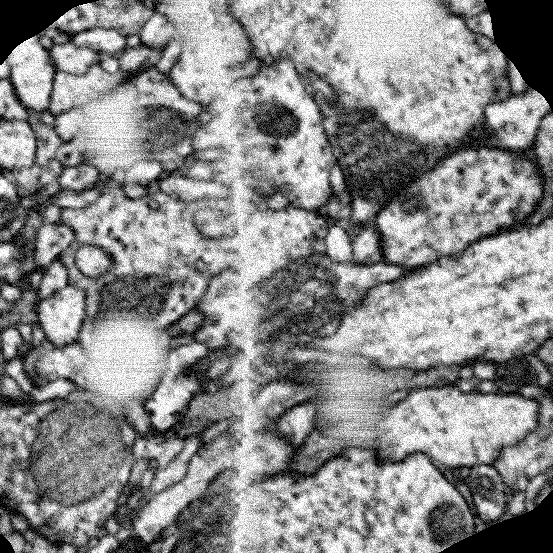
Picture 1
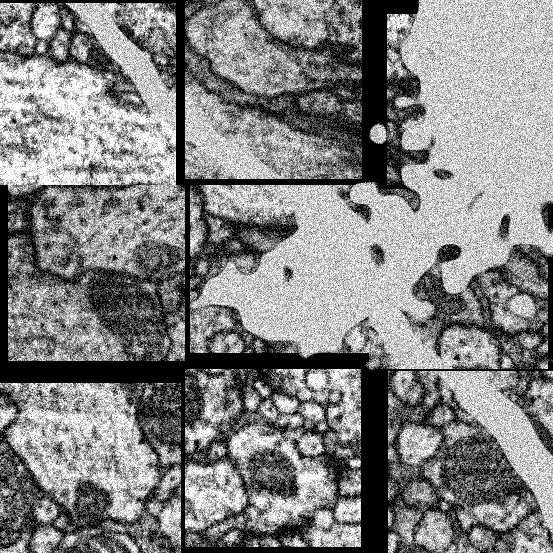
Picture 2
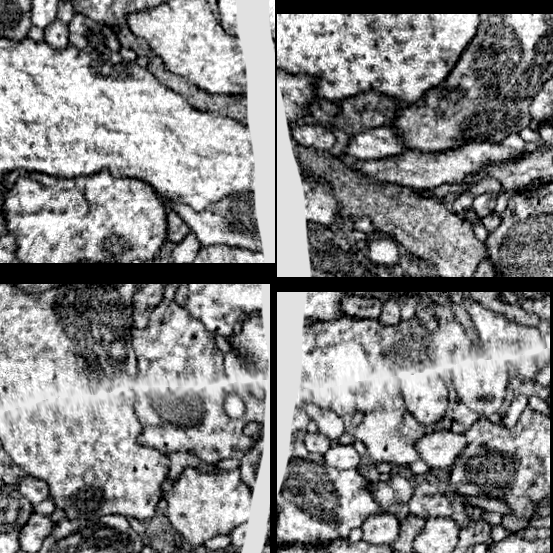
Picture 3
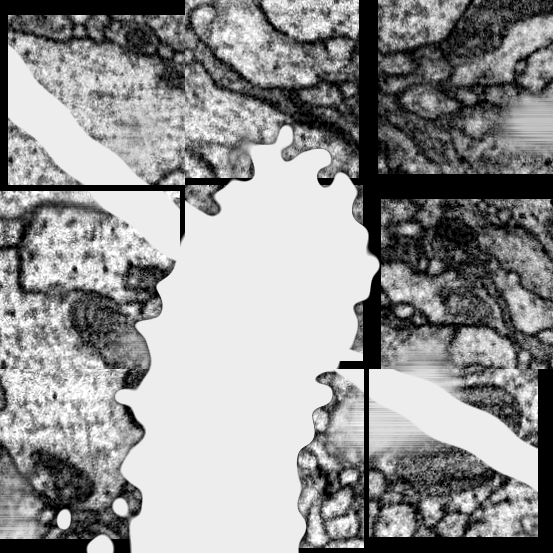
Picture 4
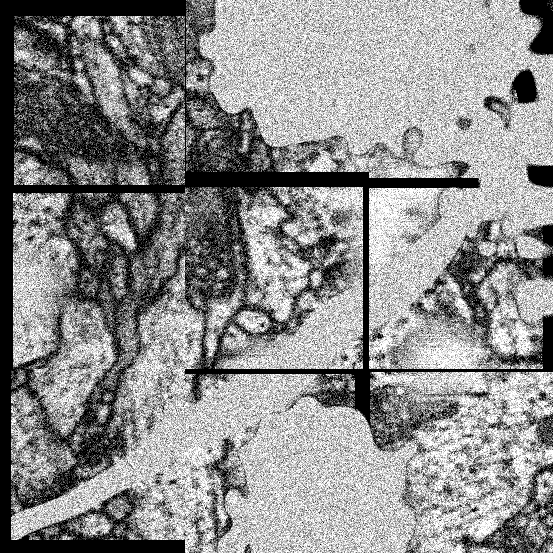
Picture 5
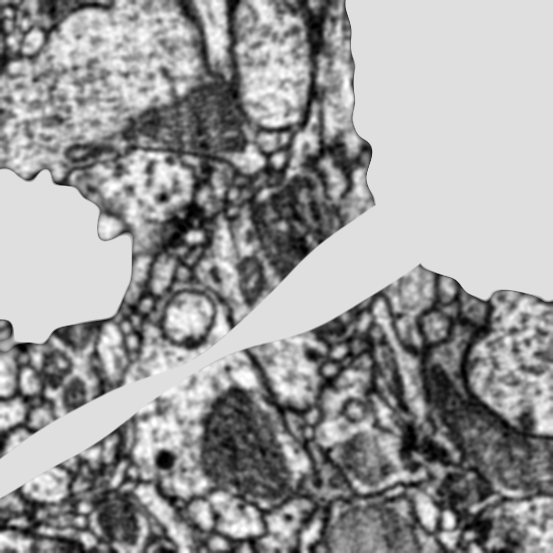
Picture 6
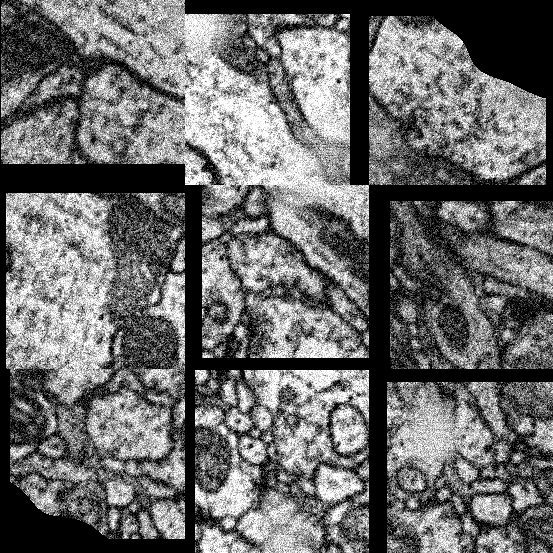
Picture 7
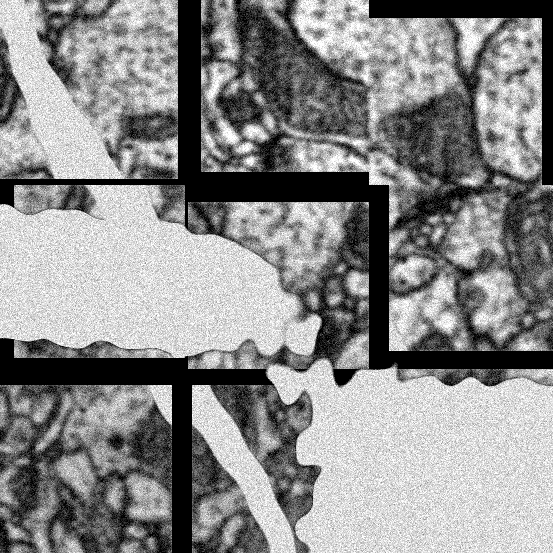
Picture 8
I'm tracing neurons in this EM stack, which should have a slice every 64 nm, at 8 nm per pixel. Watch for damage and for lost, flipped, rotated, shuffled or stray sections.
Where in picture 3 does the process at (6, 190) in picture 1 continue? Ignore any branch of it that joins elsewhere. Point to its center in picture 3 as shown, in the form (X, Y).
(478, 531)

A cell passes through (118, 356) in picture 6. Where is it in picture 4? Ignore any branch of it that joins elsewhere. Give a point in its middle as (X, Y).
(305, 459)

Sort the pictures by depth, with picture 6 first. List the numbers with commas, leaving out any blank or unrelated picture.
6, 8, 1, 5, 3, 7, 2, 4

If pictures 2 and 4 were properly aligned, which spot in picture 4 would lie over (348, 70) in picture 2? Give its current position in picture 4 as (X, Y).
(346, 63)

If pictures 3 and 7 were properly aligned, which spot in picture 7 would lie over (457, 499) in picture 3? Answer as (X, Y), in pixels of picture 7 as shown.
(332, 542)

